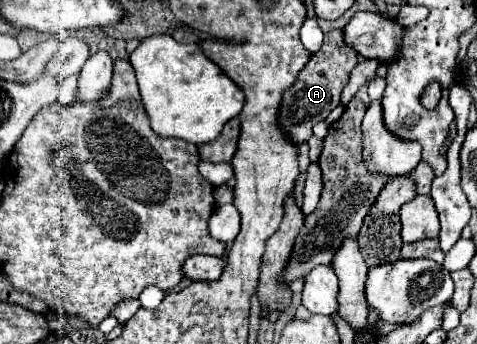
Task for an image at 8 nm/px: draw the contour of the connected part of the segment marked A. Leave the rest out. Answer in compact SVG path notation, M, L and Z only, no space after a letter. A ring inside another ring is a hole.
M333 29L325 35L323 47L311 55L309 63L305 65L305 69L299 73L297 81L293 83L291 89L285 91L283 95L283 103L281 103L281 113L279 113L279 123L283 127L283 131L297 143L301 145L303 141L307 141L313 131L311 127L319 121L323 121L337 105L339 105L339 97L343 87L349 81L349 73L351 69L357 65L357 53L345 45L343 41L343 31Z

